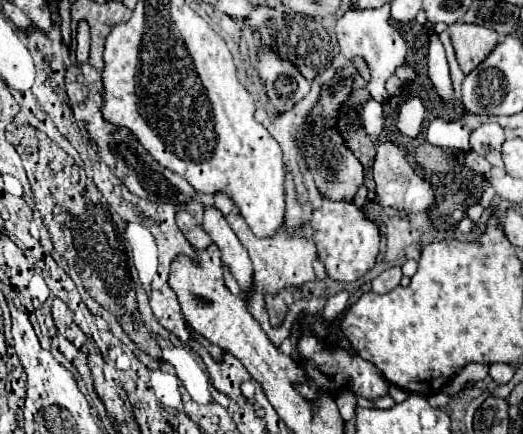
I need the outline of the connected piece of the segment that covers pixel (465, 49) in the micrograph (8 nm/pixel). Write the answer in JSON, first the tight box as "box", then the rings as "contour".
{"box":[449,22,497,74],"contour":[[[455,22],[449,26],[449,36],[457,54],[457,62],[465,74],[473,72],[497,46],[497,32],[477,26]]]}

